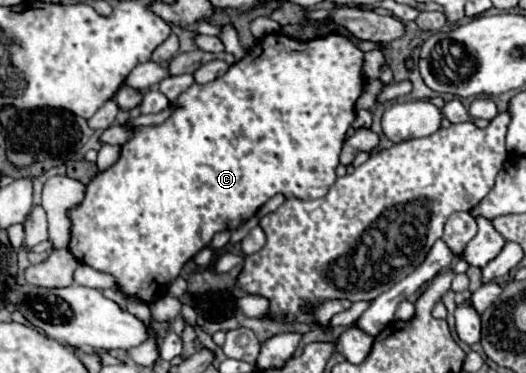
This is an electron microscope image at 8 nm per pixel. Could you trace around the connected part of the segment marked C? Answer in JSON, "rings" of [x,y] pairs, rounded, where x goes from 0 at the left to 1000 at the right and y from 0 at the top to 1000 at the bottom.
{"rings":[[[515,88],[515,94],[504,94],[500,105],[492,105],[489,115],[492,121],[485,121],[470,142],[466,158],[439,174],[439,185],[413,217],[394,223],[394,228],[371,223],[367,233],[359,233],[359,244],[352,244],[333,271],[337,292],[314,330],[295,335],[295,340],[260,340],[260,362],[253,362],[253,373],[234,389],[226,432],[215,448],[207,448],[203,458],[184,464],[181,480],[173,480],[169,496],[162,501],[158,539],[131,560],[127,582],[135,592],[135,646],[131,646],[135,684],[150,705],[169,710],[181,727],[215,737],[222,748],[222,769],[234,791],[272,807],[272,812],[295,812],[298,802],[306,802],[317,786],[317,769],[340,743],[348,710],[359,694],[367,694],[386,662],[397,662],[397,651],[413,619],[454,609],[462,592],[481,582],[508,534],[515,534],[527,517],[538,517],[546,534],[549,528],[603,534],[603,528],[618,523],[618,512],[633,496],[633,485],[641,475],[637,448],[644,442],[648,389],[656,378],[660,346],[667,340],[667,330],[675,319],[671,276],[679,271],[679,255],[686,255],[690,142],[675,126],[675,115],[667,105],[660,105],[652,94],[622,94],[622,99],[606,99],[606,105],[576,115],[576,110],[561,110],[561,105],[549,105],[530,88]]]}

